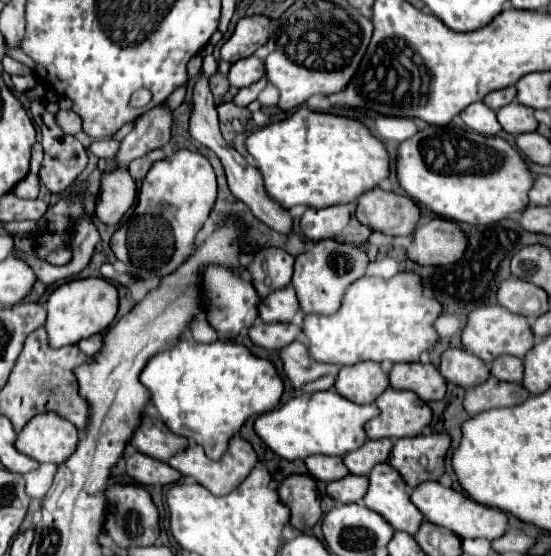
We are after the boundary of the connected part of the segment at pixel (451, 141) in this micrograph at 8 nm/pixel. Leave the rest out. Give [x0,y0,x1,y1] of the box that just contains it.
[398,126,534,224]

